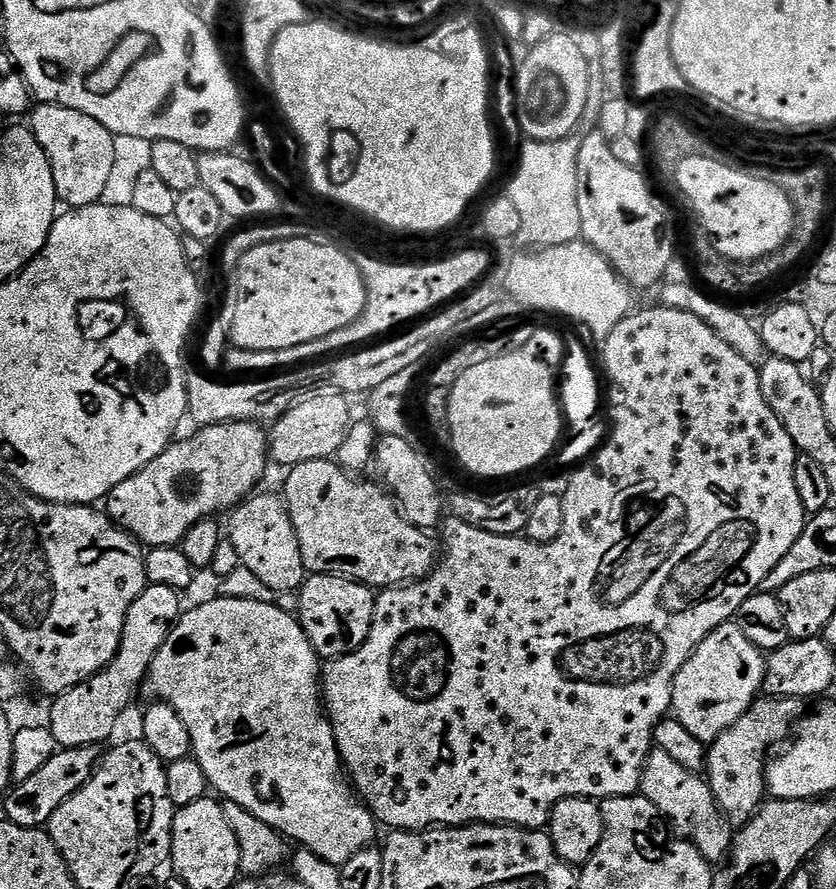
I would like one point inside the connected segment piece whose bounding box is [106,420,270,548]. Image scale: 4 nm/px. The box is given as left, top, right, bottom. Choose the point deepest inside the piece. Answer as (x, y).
(215, 469)

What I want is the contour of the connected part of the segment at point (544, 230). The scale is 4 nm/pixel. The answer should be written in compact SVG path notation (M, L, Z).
M573 134L565 140L525 143L520 152L520 165L512 180L510 195L522 217L520 236L537 249L575 244L581 239L582 214L578 214L578 150L581 137Z

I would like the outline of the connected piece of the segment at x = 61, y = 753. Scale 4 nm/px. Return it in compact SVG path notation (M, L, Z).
M95 747L60 748L54 754L54 758L50 758L50 762L46 762L46 766L38 770L38 774L26 778L26 782L16 784L3 797L3 800L5 799L3 815L18 826L44 828L54 810L58 810L58 806L62 806L66 798L73 796L96 771L98 767L98 752L97 756L96 752Z

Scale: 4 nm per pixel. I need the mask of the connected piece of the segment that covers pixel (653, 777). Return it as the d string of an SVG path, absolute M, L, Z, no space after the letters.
M653 750L648 755L648 765L640 779L640 792L650 802L654 802L654 806L658 806L660 815L667 818L671 827L681 837L687 838L709 864L716 866L727 861L732 851L734 828L718 806L707 779L680 766L669 754Z

